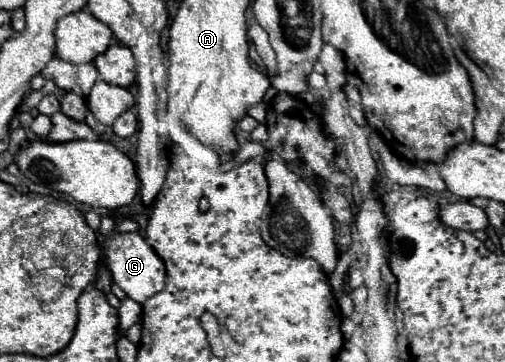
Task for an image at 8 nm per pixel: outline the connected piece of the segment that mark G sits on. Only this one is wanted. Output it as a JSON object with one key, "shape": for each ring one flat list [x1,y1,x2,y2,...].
{"shape":[[119,233,119,235,115,235,109,249,107,249,107,261,109,261,109,269,113,273,115,283,121,287,121,291,129,299,133,299,137,303,145,303,149,297,161,293,165,289,165,281,167,281,165,265,153,253,153,249,145,243,145,239,139,233]]}

